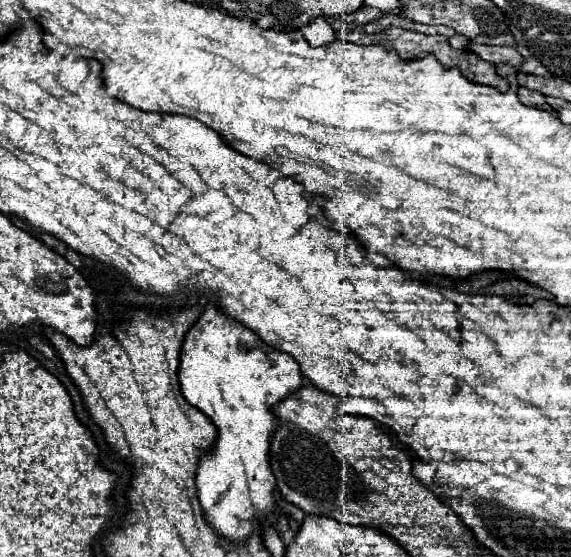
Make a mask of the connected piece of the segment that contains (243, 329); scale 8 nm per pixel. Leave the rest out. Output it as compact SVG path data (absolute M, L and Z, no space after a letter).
M214 303L206 305L204 313L192 325L192 329L188 329L184 339L186 341L180 351L180 367L178 367L182 395L192 407L208 415L208 419L218 429L218 437L212 451L200 459L200 467L196 475L198 499L204 509L208 525L212 525L212 529L218 535L230 541L244 541L254 529L262 529L262 523L274 515L272 493L276 481L268 463L268 449L270 449L268 443L272 439L276 419L270 409L272 405L276 405L280 399L288 397L288 393L296 391L302 385L302 373L294 357L266 345L252 329L228 317Z

